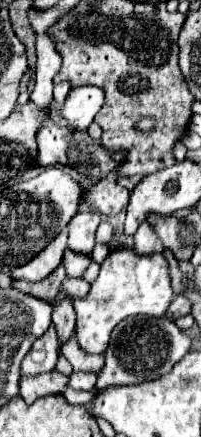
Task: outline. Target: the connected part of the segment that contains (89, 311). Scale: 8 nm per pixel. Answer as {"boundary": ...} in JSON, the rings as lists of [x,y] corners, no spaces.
{"boundary":[[[129,248],[113,250],[101,264],[101,272],[97,280],[91,284],[87,296],[75,298],[61,290],[55,296],[55,304],[61,300],[71,300],[75,308],[77,315],[75,332],[81,350],[87,354],[105,354],[109,346],[111,330],[127,316],[131,314],[145,314],[145,316],[157,316],[157,318],[165,316],[173,300],[169,264],[163,252],[139,256]]]}

